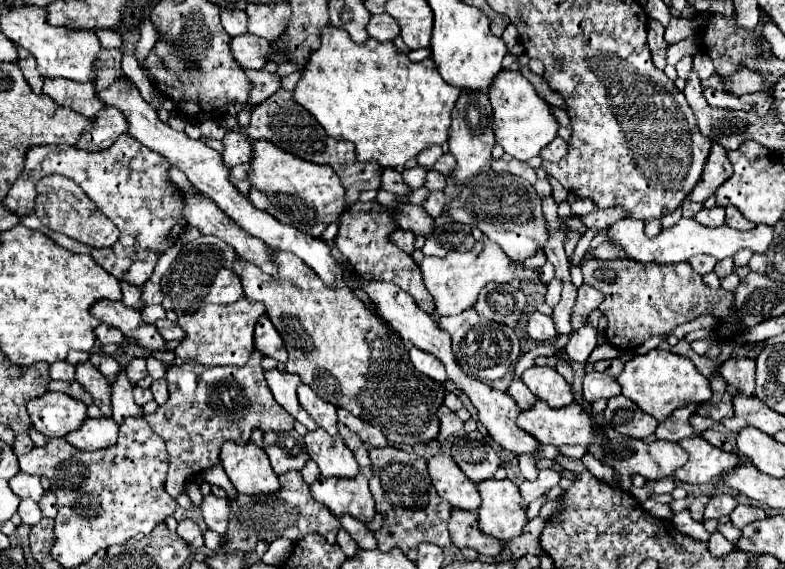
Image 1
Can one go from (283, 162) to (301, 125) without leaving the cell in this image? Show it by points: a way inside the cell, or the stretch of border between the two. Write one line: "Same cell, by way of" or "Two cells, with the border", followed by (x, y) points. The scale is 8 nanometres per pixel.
Two cells, with the border (247, 136), (255, 139), (269, 140), (282, 150), (308, 162), (331, 166), (332, 170), (339, 176), (340, 182), (344, 187), (345, 201), (348, 208)

